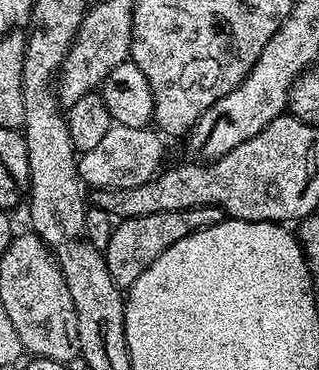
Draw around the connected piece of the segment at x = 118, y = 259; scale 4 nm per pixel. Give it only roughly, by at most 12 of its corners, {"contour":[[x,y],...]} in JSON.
{"contour":[[217,206],[119,219],[102,252],[121,288],[225,221]]}

